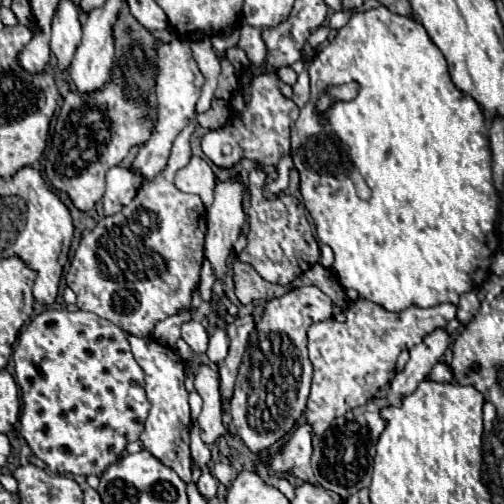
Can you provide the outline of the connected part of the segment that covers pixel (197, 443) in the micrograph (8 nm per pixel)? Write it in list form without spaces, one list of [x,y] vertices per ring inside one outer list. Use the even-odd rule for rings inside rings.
[[[193,421],[190,428],[190,450],[192,462],[194,463],[192,471],[192,481],[197,483],[201,476],[201,465],[207,465],[211,460],[211,451],[202,441],[200,436],[200,428],[197,421]]]

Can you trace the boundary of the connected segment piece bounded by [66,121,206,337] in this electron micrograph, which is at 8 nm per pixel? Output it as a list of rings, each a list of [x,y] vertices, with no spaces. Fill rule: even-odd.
[[[190,121],[190,125],[180,131],[172,145],[172,155],[166,169],[152,183],[144,183],[130,205],[112,217],[102,217],[98,225],[82,237],[66,273],[68,287],[76,293],[76,305],[82,311],[92,311],[136,337],[150,337],[154,333],[154,325],[174,315],[178,309],[188,307],[192,293],[198,289],[200,265],[204,261],[206,207],[198,195],[182,193],[174,185],[176,171],[186,167],[190,161],[190,135],[194,133],[194,127],[194,121]]]

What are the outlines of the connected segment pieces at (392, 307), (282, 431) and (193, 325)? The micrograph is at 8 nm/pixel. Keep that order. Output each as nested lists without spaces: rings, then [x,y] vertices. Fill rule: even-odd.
[[[374,7],[368,11],[360,11],[354,13],[350,17],[350,21],[338,29],[336,37],[312,59],[312,63],[308,65],[308,73],[310,73],[310,85],[312,85],[312,93],[310,93],[310,101],[306,103],[306,107],[302,107],[300,117],[292,129],[292,159],[296,169],[300,171],[300,191],[304,197],[304,205],[310,211],[316,231],[318,231],[318,239],[332,247],[334,251],[334,265],[332,265],[332,273],[338,277],[340,285],[344,289],[354,289],[358,291],[358,297],[368,299],[376,305],[382,305],[386,311],[398,313],[402,309],[408,307],[436,307],[442,303],[452,303],[458,305],[458,299],[462,293],[468,293],[472,289],[476,289],[480,285],[480,279],[488,279],[488,271],[490,271],[490,261],[494,255],[494,243],[496,247],[500,245],[498,235],[496,235],[496,217],[498,217],[498,195],[492,183],[492,151],[490,151],[490,141],[488,141],[488,129],[486,129],[486,121],[482,115],[480,105],[468,97],[466,93],[458,91],[448,75],[448,65],[444,55],[440,53],[440,49],[430,41],[426,29],[410,17],[400,17],[400,15],[392,15],[386,7]],[[356,81],[360,85],[358,97],[346,103],[336,103],[330,111],[328,111],[328,127],[322,125],[316,117],[314,117],[314,103],[316,97],[320,95],[320,91],[324,91],[330,85],[344,85]],[[350,169],[358,169],[358,173],[366,179],[368,187],[372,189],[372,197],[368,201],[358,199],[354,183],[350,179]]]
[[[298,287],[280,298],[268,301],[263,316],[257,323],[256,333],[250,337],[246,353],[240,363],[240,371],[234,383],[234,395],[230,399],[230,417],[240,435],[240,439],[254,451],[264,453],[268,451],[282,435],[286,435],[296,421],[302,417],[306,407],[306,399],[310,395],[310,381],[312,381],[312,363],[308,359],[306,349],[306,331],[312,323],[324,321],[332,317],[332,301],[326,297],[318,287]]]
[[[188,321],[182,325],[182,339],[192,347],[196,355],[206,353],[208,349],[208,333],[198,321]]]

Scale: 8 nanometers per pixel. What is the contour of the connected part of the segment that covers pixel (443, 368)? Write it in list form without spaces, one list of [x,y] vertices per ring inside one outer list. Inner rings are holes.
[[[438,363],[432,371],[430,371],[430,381],[438,381],[438,383],[448,383],[452,381],[452,371],[446,363]]]

